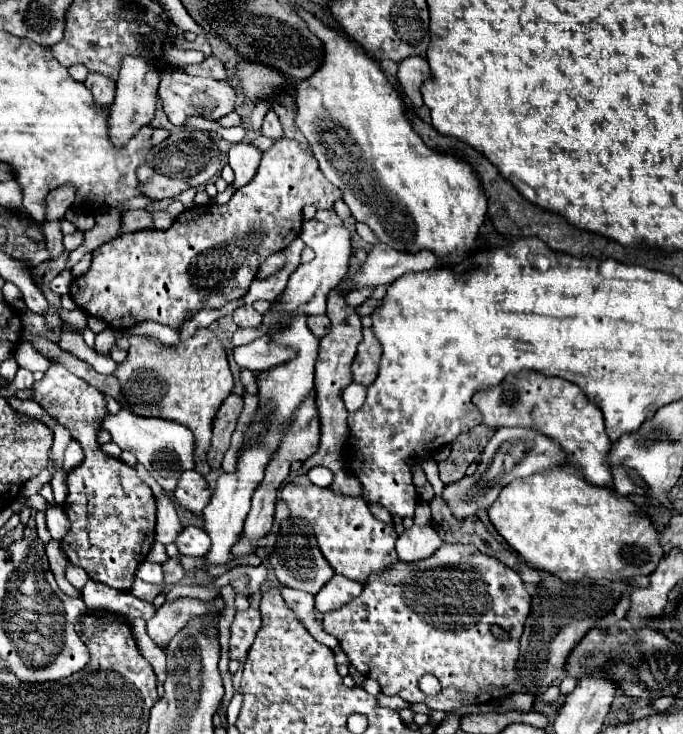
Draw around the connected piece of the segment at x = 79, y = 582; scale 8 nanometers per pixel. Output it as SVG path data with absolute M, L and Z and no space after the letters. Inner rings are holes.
M75 565L75 573L67 573L67 579L69 579L69 583L75 585L77 589L83 589L83 585L89 581L89 575L87 575L81 567Z

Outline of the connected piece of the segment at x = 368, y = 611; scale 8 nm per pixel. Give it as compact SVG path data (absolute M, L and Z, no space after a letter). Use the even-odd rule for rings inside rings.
M443 543L431 557L423 559L423 563L395 563L391 571L379 575L379 579L371 579L357 599L337 611L325 613L323 629L337 637L351 665L361 675L379 681L385 695L399 695L409 703L425 703L431 709L449 713L467 705L485 705L505 699L517 689L515 661L519 657L519 637L529 611L531 595L513 569L505 567L495 557L479 553L477 547ZM491 625L503 627L511 639L495 639L489 631ZM427 673L441 683L441 691L433 697L419 689L419 679Z

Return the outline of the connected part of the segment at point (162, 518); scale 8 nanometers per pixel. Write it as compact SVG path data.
M163 495L157 501L157 527L155 527L155 541L169 545L175 542L179 531L183 526L178 518L174 501L169 499L169 495Z

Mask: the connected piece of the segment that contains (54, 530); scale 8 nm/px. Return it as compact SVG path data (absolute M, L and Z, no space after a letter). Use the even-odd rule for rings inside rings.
M49 507L45 511L45 515L47 515L47 529L49 529L51 537L55 541L61 541L61 537L69 531L69 523L67 523L63 509L61 507Z

